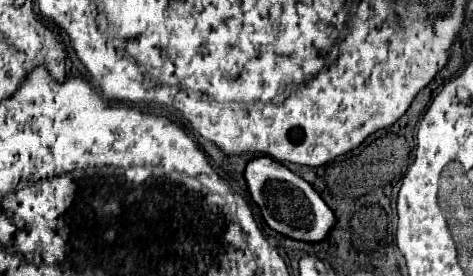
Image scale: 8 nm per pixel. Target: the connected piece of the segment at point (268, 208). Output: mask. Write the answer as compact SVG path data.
M268 156L254 158L252 162L248 162L246 182L250 188L252 200L262 210L266 224L272 230L276 230L292 240L318 244L318 242L326 240L328 234L332 232L332 228L336 226L334 212L326 206L326 202L318 196L318 192L306 180L302 180L300 176L290 172L284 164L276 164L276 160L272 160Z

